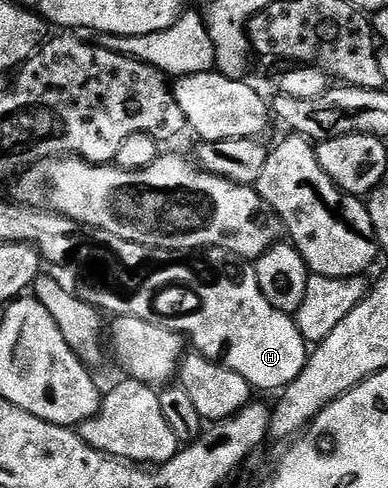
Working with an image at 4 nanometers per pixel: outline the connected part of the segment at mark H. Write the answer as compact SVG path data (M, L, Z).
M253 269L247 274L242 274L240 282L228 282L228 302L206 302L191 315L184 315L179 319L167 317L164 325L172 332L185 336L189 345L191 342L194 345L191 347L206 358L221 359L222 349L226 349L226 358L224 357L226 367L244 376L244 380L248 380L248 384L255 391L281 391L289 386L292 380L296 380L296 376L306 367L308 344L302 339L297 321L291 315L280 312L272 308L272 304L268 304L264 292L260 292L258 275Z

